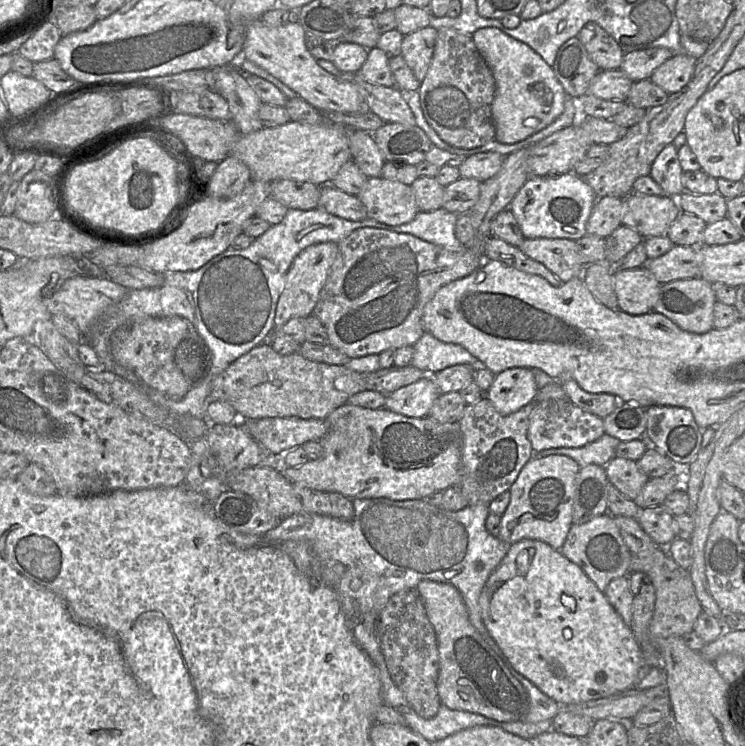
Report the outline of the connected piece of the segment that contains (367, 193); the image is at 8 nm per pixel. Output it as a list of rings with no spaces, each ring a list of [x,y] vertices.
[[[381,176],[367,178],[357,197],[366,209],[367,218],[391,226],[408,223],[420,212],[410,185],[388,180]]]

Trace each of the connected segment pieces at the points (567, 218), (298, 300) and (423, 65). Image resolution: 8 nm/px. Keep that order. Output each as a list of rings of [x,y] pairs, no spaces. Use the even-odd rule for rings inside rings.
[[[573,172],[542,177],[531,176],[511,201],[508,209],[515,216],[525,239],[578,239],[587,235],[586,224],[598,200],[583,177]]]
[[[324,242],[306,247],[294,258],[286,273],[283,290],[277,302],[274,316],[276,328],[292,318],[306,318],[313,313],[337,254],[337,243]]]
[[[427,26],[403,37],[400,55],[421,83],[425,78],[437,39],[437,29]]]

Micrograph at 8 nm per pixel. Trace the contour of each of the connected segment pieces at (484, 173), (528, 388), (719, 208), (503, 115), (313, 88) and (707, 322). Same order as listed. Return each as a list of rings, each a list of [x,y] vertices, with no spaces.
[[[484,152],[468,156],[458,167],[460,176],[482,183],[500,171],[504,159],[505,157],[497,152]]]
[[[515,367],[496,374],[485,397],[497,412],[508,415],[535,401],[538,390],[533,370]]]
[[[684,191],[676,198],[681,212],[695,215],[707,224],[727,217],[727,199],[717,192],[692,194]]]
[[[495,27],[476,30],[472,39],[495,81],[492,115],[498,142],[514,144],[522,141],[546,128],[563,113],[565,90],[552,67],[532,48]]]
[[[257,19],[247,27],[241,57],[269,72],[320,112],[363,114],[370,111],[365,97],[351,77],[336,77],[319,66],[306,47],[305,37],[306,32],[299,22],[274,27]]]
[[[701,277],[662,284],[653,311],[663,314],[685,331],[696,334],[706,333],[714,328],[714,305],[717,301],[714,287]]]

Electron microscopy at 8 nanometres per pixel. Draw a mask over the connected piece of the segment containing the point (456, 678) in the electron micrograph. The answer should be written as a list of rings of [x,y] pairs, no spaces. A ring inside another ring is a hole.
[[[429,579],[420,581],[416,589],[436,634],[439,657],[436,688],[441,704],[501,722],[524,721],[529,708],[528,693],[471,624],[459,590]]]

